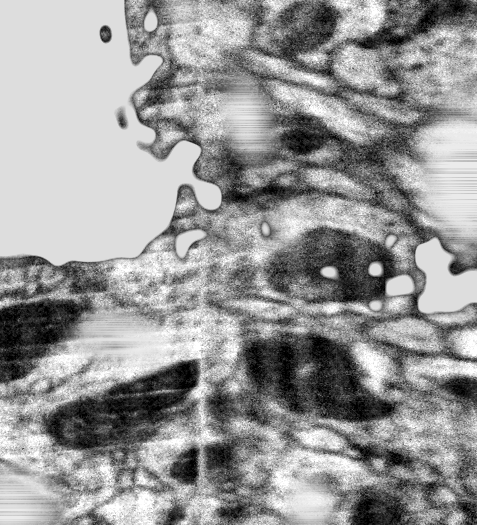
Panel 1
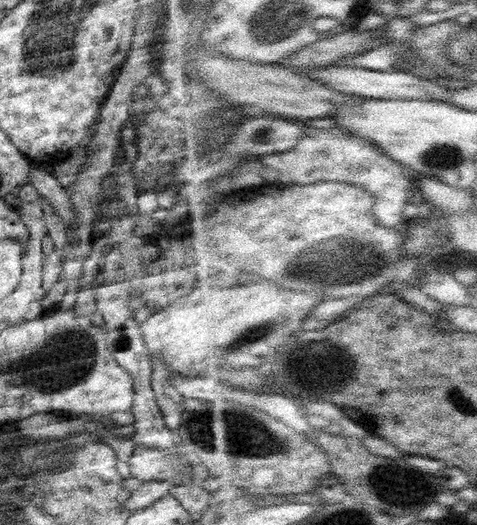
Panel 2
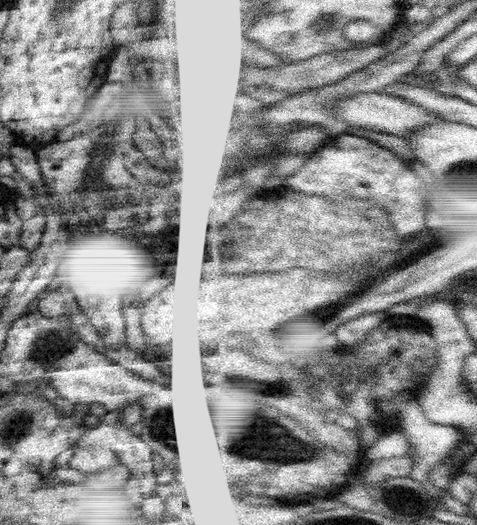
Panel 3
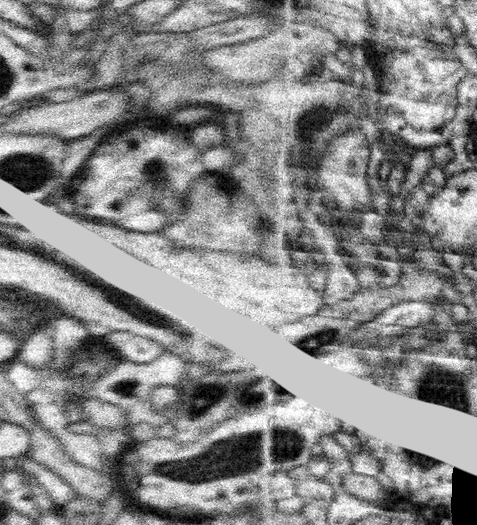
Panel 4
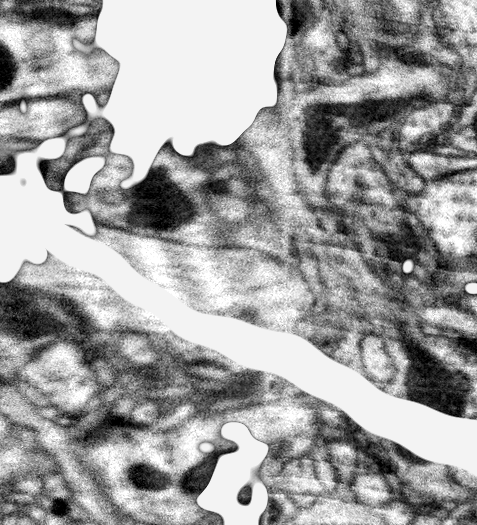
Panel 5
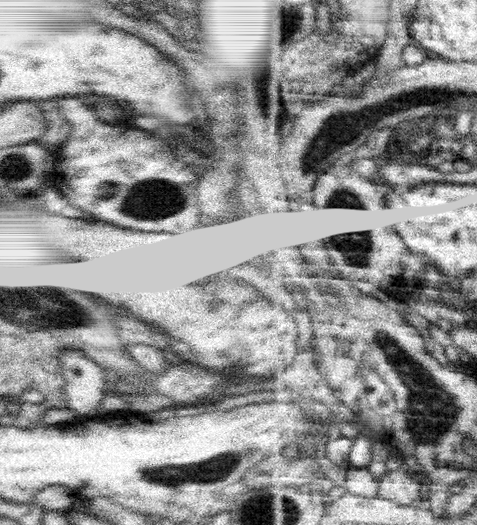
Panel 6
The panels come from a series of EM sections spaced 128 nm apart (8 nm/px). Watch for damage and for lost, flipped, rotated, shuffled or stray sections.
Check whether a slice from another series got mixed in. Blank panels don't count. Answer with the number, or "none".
none

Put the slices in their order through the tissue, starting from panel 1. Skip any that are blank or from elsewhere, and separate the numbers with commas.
1, 2, 3, 4, 5, 6

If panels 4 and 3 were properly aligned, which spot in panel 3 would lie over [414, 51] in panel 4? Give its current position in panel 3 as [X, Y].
[53, 65]

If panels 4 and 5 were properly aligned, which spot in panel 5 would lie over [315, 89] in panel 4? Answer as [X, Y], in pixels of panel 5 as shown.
[315, 94]

